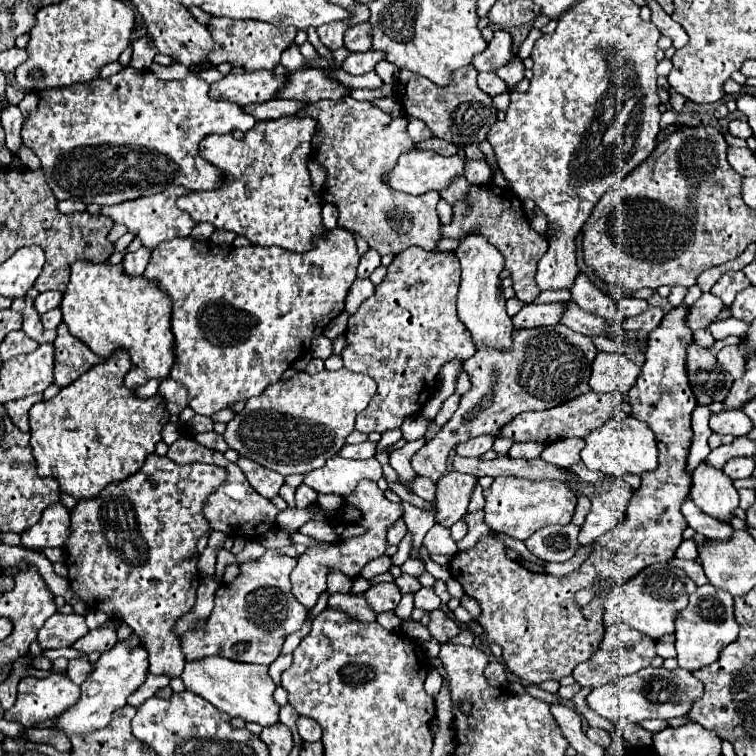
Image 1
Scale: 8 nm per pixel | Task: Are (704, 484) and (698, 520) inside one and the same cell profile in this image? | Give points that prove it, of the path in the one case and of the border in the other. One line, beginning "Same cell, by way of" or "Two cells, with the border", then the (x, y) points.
Two cells, with the border (689, 497), (708, 515), (719, 519), (721, 522), (728, 521)

